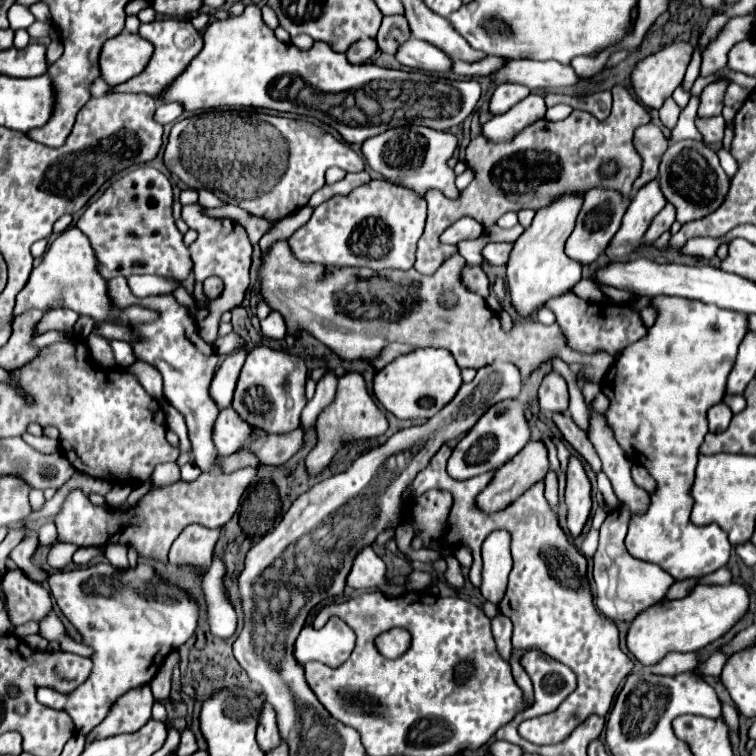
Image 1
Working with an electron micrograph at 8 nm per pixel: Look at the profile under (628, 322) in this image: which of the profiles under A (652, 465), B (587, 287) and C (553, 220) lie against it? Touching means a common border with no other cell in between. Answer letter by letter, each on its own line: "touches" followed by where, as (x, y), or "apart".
A: touches (635, 341)
B: touches (585, 299)
C: touches (555, 295)

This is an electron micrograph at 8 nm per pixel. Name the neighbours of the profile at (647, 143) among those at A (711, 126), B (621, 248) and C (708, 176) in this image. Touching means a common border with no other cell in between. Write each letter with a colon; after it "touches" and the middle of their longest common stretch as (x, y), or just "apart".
A: apart
B: touches (646, 183)
C: touches (661, 160)

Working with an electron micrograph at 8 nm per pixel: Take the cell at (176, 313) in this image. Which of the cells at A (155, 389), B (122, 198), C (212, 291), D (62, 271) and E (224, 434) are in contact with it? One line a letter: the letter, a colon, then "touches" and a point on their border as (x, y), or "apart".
A: touches (157, 371)
B: touches (116, 277)
C: apart
D: touches (108, 298)
E: touches (211, 432)

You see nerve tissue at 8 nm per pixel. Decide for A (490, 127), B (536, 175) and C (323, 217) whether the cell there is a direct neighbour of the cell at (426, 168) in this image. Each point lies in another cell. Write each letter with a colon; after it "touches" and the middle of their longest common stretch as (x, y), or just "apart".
A: apart
B: touches (442, 193)
C: touches (402, 186)

